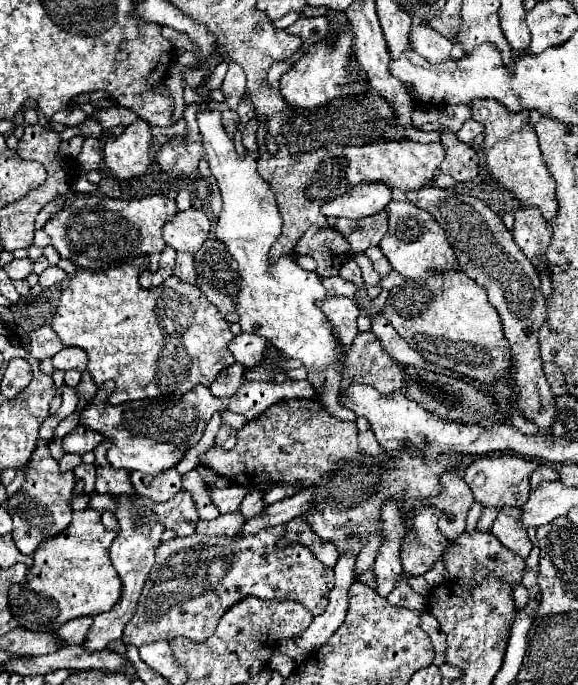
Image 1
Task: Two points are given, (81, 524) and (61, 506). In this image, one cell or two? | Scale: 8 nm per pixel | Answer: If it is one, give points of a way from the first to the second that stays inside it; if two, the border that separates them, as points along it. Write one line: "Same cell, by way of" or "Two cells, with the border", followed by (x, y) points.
Two cells, with the border (33, 557), (38, 547), (44, 541), (47, 541), (49, 538), (55, 538), (56, 535), (62, 534), (69, 527), (72, 520), (72, 493), (77, 482)

